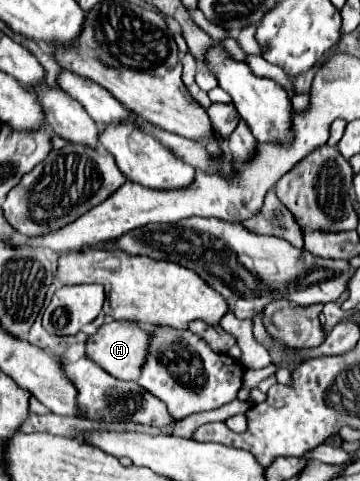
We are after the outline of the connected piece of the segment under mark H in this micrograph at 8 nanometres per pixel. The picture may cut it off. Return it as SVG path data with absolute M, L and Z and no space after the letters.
M112 321L112 323L104 323L92 337L88 337L86 357L92 359L96 365L100 365L104 371L108 371L116 379L136 381L148 353L148 343L150 343L150 333L138 327L136 323Z

